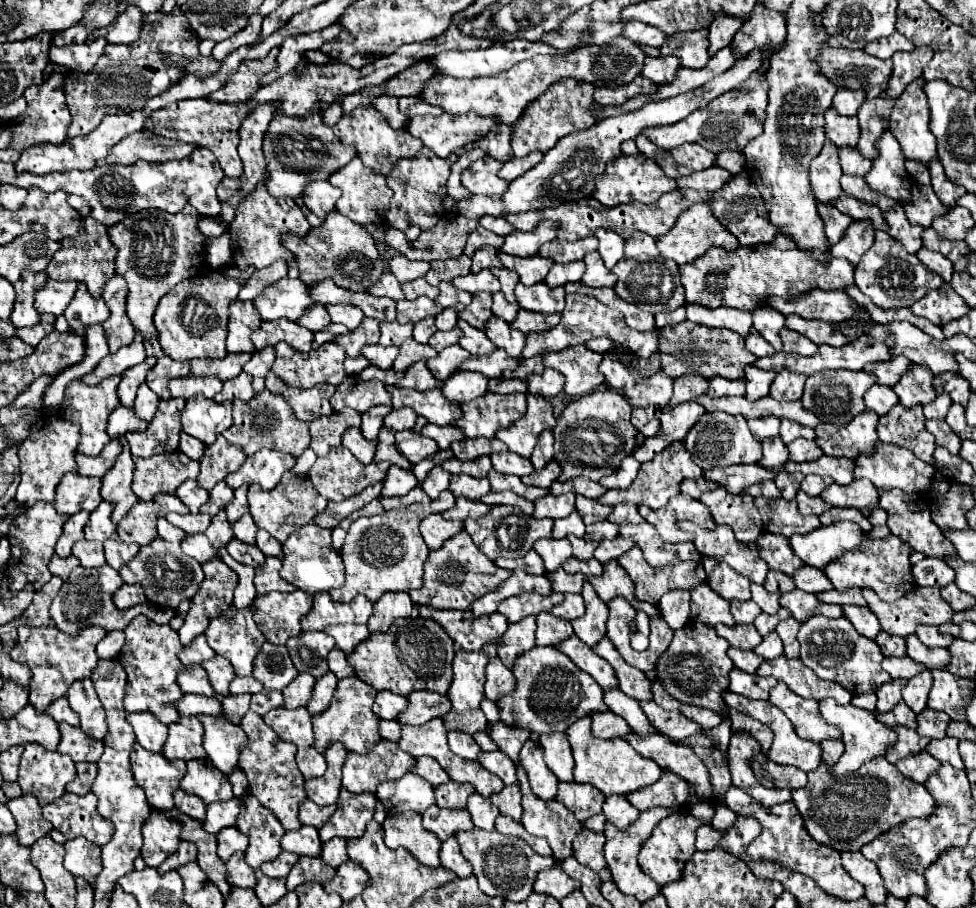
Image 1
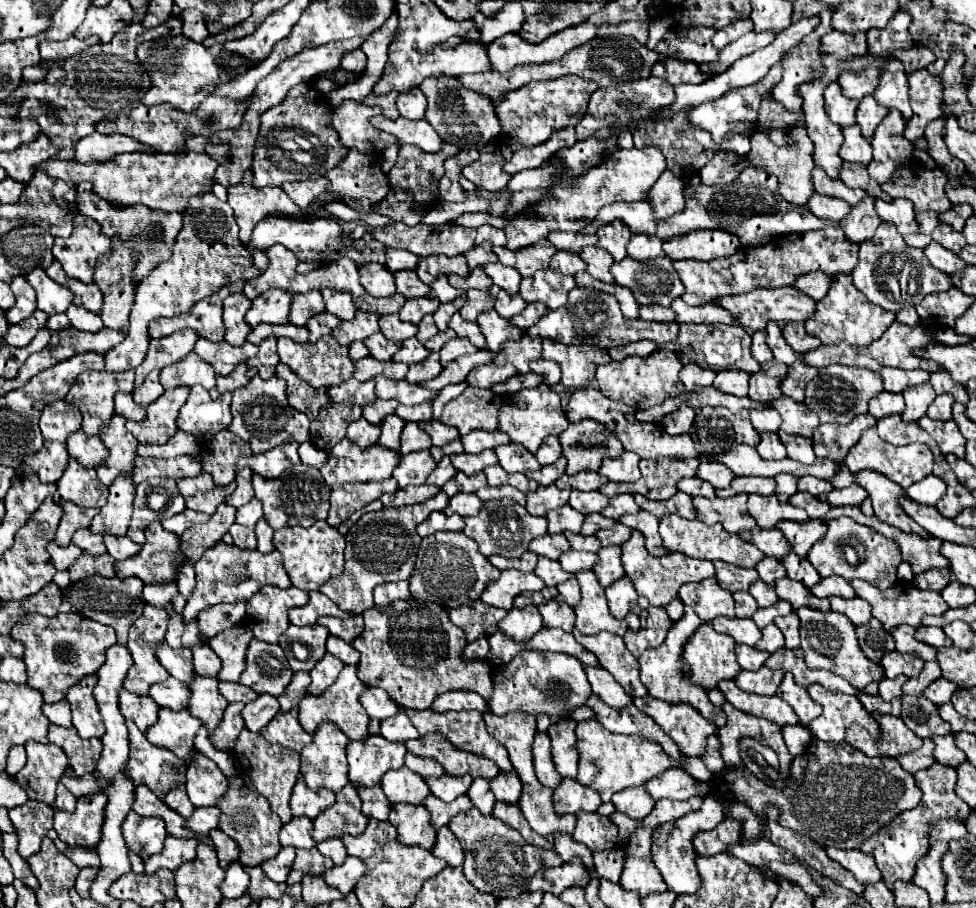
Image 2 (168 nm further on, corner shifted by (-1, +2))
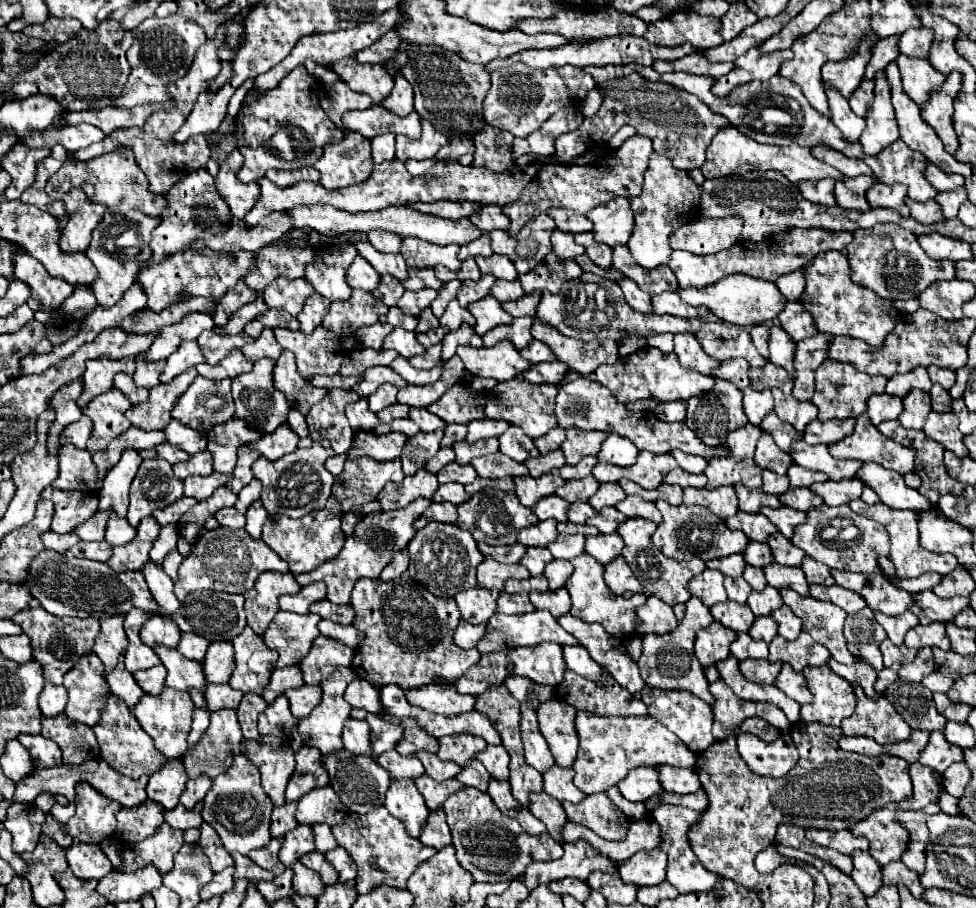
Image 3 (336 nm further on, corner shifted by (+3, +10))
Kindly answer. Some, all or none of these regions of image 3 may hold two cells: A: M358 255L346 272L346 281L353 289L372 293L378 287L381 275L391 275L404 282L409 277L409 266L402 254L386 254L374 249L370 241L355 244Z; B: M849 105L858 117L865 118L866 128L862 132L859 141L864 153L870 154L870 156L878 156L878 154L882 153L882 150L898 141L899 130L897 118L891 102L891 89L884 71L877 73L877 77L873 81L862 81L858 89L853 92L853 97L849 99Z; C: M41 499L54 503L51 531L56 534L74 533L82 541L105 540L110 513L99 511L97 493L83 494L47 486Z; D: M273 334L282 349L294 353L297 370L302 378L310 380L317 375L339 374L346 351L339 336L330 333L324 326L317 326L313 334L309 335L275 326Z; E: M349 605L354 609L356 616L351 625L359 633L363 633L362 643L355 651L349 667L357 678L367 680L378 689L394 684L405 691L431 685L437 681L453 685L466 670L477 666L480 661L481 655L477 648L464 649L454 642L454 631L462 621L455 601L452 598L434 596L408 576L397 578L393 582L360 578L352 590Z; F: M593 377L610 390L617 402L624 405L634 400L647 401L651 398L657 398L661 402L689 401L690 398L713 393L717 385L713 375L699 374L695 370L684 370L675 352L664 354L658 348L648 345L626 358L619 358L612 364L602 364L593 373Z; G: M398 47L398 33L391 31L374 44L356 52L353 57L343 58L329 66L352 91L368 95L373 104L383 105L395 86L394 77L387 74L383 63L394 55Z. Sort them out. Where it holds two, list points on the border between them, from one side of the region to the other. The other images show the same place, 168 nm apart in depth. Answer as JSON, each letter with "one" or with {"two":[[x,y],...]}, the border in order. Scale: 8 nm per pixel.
{"A":{"two":[[358,255],[364,257],[381,274]]},"B":{"two":[[873,81],[873,99],[869,104],[865,117]]},"C":{"two":[[98,511],[77,525],[73,532]]},"D":"one","E":"one","F":"one","G":{"two":[[353,56],[362,63],[382,64]]}}

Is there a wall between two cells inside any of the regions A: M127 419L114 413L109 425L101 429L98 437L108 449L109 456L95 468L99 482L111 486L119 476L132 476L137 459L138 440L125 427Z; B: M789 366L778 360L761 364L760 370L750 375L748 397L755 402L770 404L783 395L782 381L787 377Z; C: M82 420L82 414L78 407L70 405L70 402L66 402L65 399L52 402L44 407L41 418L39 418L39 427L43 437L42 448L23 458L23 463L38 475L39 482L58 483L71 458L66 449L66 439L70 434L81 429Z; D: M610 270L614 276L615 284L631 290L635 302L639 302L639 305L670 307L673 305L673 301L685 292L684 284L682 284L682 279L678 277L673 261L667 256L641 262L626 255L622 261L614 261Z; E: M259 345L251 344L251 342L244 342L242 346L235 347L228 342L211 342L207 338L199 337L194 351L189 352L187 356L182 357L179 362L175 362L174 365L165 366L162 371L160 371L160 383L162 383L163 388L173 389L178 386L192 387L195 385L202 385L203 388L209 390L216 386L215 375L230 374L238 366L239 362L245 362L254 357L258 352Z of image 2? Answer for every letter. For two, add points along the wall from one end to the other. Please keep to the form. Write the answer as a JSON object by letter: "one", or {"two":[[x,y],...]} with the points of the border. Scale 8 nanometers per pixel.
{"A":"one","B":"one","C":"one","D":"one","E":{"two":[[195,351],[199,357],[212,366],[215,374]]}}

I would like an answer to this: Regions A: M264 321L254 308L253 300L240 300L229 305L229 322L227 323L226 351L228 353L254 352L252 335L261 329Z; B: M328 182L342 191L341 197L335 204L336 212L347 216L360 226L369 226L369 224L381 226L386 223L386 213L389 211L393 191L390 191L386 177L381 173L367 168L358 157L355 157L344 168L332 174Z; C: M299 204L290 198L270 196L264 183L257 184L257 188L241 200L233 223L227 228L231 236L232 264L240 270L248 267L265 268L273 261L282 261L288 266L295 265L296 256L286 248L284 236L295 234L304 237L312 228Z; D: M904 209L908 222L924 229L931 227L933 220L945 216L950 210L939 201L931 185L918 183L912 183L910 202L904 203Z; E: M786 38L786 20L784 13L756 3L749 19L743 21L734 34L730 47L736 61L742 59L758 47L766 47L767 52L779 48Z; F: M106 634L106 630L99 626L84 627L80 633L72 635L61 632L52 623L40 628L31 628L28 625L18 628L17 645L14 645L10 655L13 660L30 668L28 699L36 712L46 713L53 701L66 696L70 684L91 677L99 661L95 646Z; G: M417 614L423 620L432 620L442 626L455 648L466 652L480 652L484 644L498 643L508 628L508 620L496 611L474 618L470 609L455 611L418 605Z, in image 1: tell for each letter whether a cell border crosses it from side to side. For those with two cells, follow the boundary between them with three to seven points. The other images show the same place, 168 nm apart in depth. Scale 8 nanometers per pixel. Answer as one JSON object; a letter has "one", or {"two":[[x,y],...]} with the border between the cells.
{"A":"one","B":"one","C":"one","D":"one","E":"one","F":"one","G":"one"}

